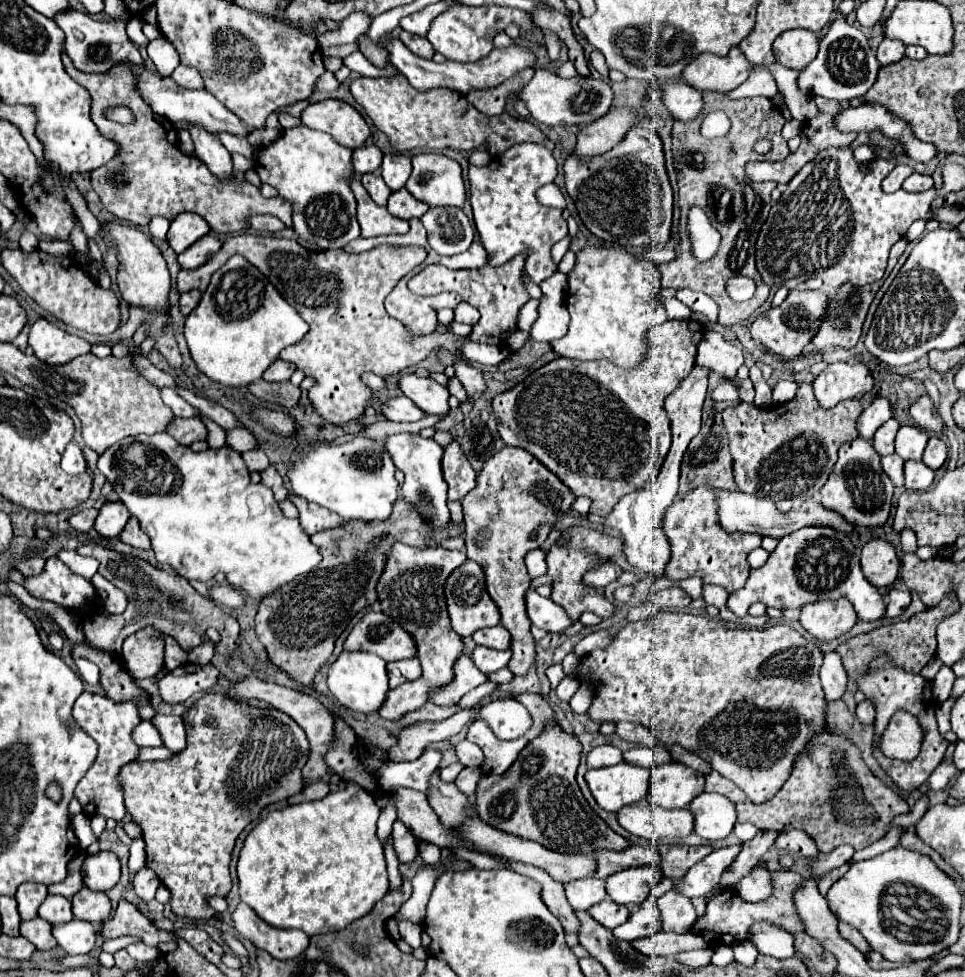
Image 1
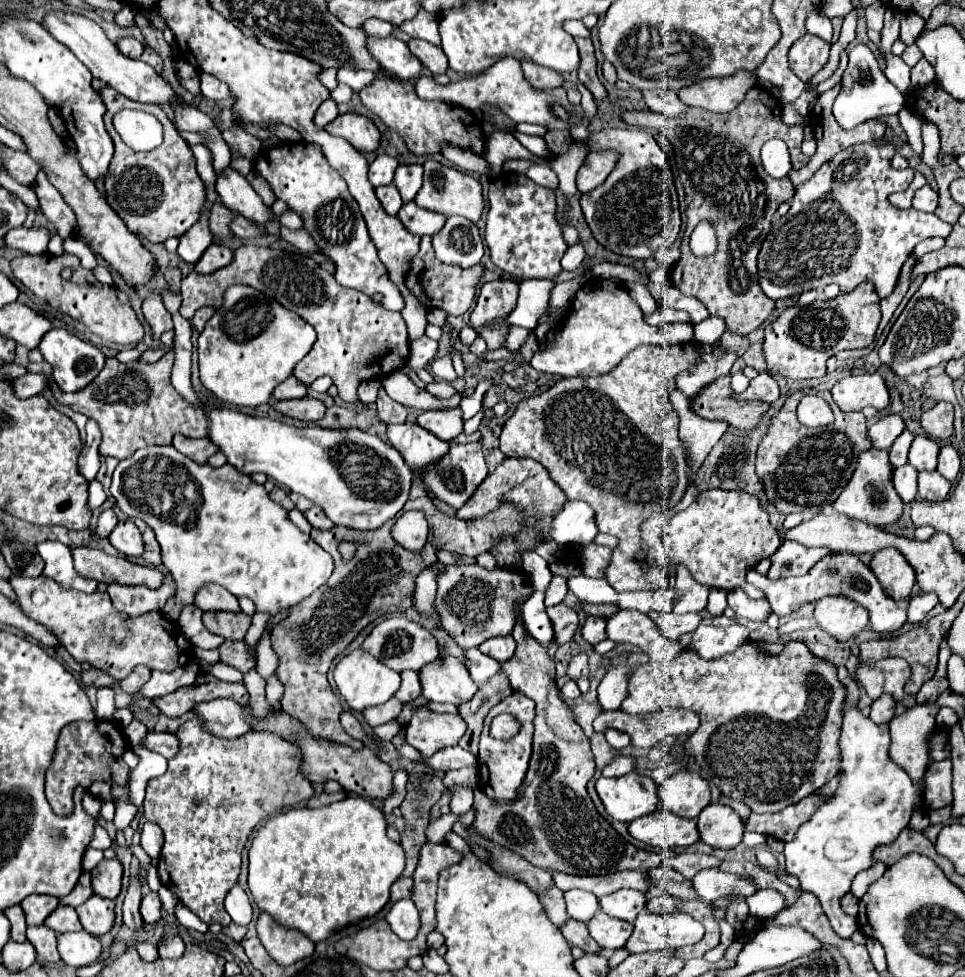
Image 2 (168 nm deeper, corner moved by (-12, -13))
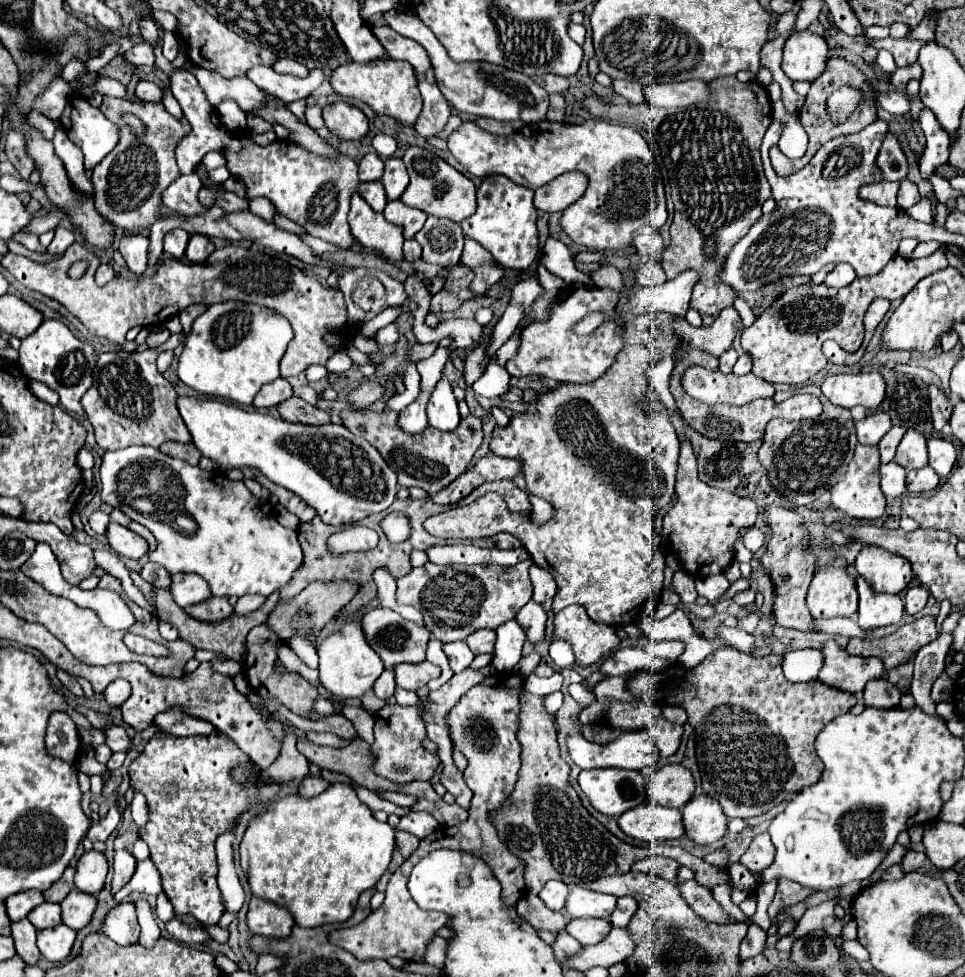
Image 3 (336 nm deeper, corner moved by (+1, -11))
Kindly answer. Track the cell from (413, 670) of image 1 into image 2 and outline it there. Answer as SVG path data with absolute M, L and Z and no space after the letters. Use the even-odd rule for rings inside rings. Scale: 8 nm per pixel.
M402 671L402 685L396 691L396 699L400 699L402 703L412 703L422 695L422 685L418 681L418 671Z

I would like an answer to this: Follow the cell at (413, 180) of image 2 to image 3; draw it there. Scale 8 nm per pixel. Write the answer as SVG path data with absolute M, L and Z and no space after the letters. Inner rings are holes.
M391 157L385 161L385 175L381 179L383 183L387 183L385 191L387 191L387 199L393 201L393 199L399 199L403 195L403 191L407 189L409 185L409 175L407 175L407 169L405 169L405 163L397 157Z

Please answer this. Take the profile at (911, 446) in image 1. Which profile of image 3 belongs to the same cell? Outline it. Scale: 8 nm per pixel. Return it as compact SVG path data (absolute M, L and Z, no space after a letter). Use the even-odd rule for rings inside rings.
M909 429L897 447L895 463L907 471L925 467L927 465L927 439L919 431Z

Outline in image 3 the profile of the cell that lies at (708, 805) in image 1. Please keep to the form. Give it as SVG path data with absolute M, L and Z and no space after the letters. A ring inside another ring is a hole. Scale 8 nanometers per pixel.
M709 795L693 797L683 807L685 835L697 845L709 845L725 837L727 817L717 801Z

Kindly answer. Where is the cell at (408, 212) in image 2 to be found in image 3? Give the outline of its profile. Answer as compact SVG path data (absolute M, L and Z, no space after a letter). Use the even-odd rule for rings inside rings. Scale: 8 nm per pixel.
M387 201L383 215L389 223L399 225L403 229L405 239L413 239L415 233L421 231L421 227L425 225L425 219L427 219L427 213L423 213L421 209L413 209L409 205L405 205L403 201Z

